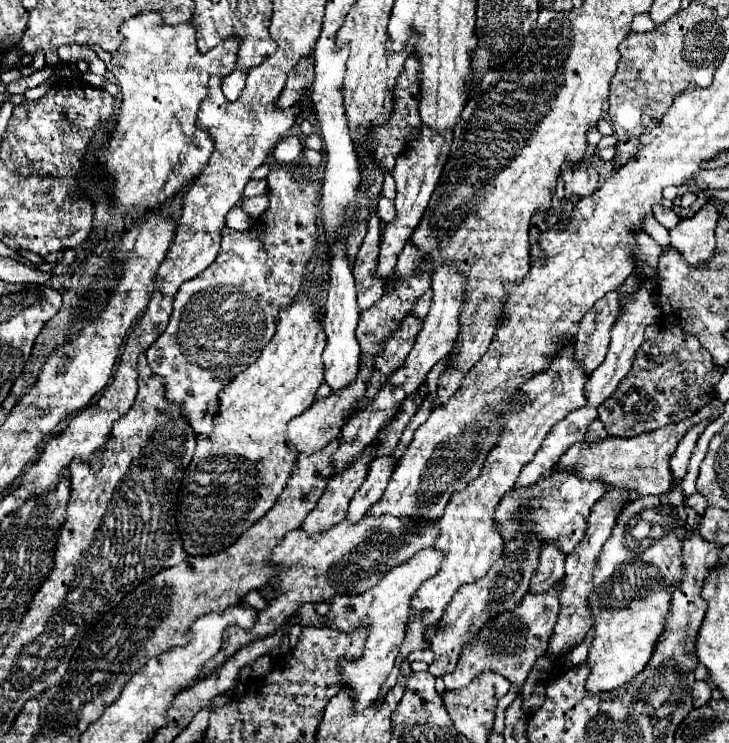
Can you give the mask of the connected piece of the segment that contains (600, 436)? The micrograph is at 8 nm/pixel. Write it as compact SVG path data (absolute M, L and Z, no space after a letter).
M596 420L596 422L590 426L590 430L588 430L585 440L587 442L596 442L596 440L604 440L604 438L608 438L608 432L606 432L604 424L602 424L600 420Z

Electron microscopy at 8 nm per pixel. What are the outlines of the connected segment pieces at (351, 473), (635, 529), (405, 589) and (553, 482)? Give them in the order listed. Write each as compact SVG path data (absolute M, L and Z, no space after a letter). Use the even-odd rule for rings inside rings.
M374 444L368 446L364 450L364 454L356 458L356 462L352 462L344 472L336 474L328 482L316 508L304 518L304 522L300 526L300 528L304 528L304 532L308 532L308 534L322 532L324 528L332 528L332 524L340 524L340 520L346 518L350 498L366 480L368 462L372 460L374 450L376 450Z
M696 424L696 428L690 428L670 458L672 480L676 480L672 492L666 492L664 496L644 496L626 504L616 518L612 536L606 540L604 550L598 556L594 590L588 600L596 628L586 658L586 664L590 666L586 688L592 694L616 690L630 682L644 670L654 652L662 622L668 616L670 596L682 576L680 554L686 532L686 508L680 482L688 472L690 456L706 426L708 424Z
M424 548L424 552L416 552L412 560L392 568L374 588L360 596L336 596L330 604L330 612L324 616L324 626L340 630L344 634L352 634L358 628L368 628L368 638L362 650L362 656L354 660L340 658L338 668L340 668L340 686L352 690L352 700L354 700L354 710L360 712L368 708L370 704L376 702L380 686L384 684L386 676L394 668L394 660L398 654L398 648L404 640L406 624L412 614L410 610L410 598L414 592L420 588L420 584L428 578L432 578L440 570L440 562L444 558L444 552L438 552L434 548Z
M552 472L544 480L540 480L536 486L530 486L528 490L516 492L510 490L504 500L500 500L496 508L496 528L500 528L500 536L504 536L504 544L516 536L516 532L524 534L536 534L540 536L540 544L554 544L560 552L570 554L586 532L586 520L592 512L592 506L604 496L606 486L600 484L600 480L580 480L572 472ZM520 508L520 512L516 512Z

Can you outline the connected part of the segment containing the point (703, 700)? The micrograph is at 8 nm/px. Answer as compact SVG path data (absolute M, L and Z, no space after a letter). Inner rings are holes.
M696 682L692 688L692 698L694 698L694 708L700 708L708 704L710 700L710 684L708 682Z

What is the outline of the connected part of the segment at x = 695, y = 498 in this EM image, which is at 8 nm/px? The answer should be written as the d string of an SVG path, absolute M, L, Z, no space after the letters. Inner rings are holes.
M692 494L692 496L688 496L688 498L686 498L686 504L688 504L698 516L702 516L704 510L706 510L706 500L704 500L702 494Z

